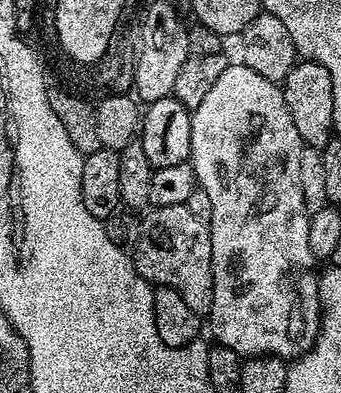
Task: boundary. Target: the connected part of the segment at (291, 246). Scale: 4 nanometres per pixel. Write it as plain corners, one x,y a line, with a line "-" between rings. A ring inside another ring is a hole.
231,63
225,71
221,71
217,83
209,87
205,99
193,110
191,115
191,166
195,168
195,179
198,188
209,195
211,215
211,262
213,263
213,303
209,320
211,333
218,344
229,347
240,358
278,357
280,359
299,359
315,346
315,336
319,333
321,310
319,308
319,282
317,280
317,258
309,251
310,216
303,202
301,191
301,151
305,148
301,135
297,135
297,127
293,124
293,115
289,115
289,107
285,103
282,88
276,82
265,79
265,75
257,75
242,63

